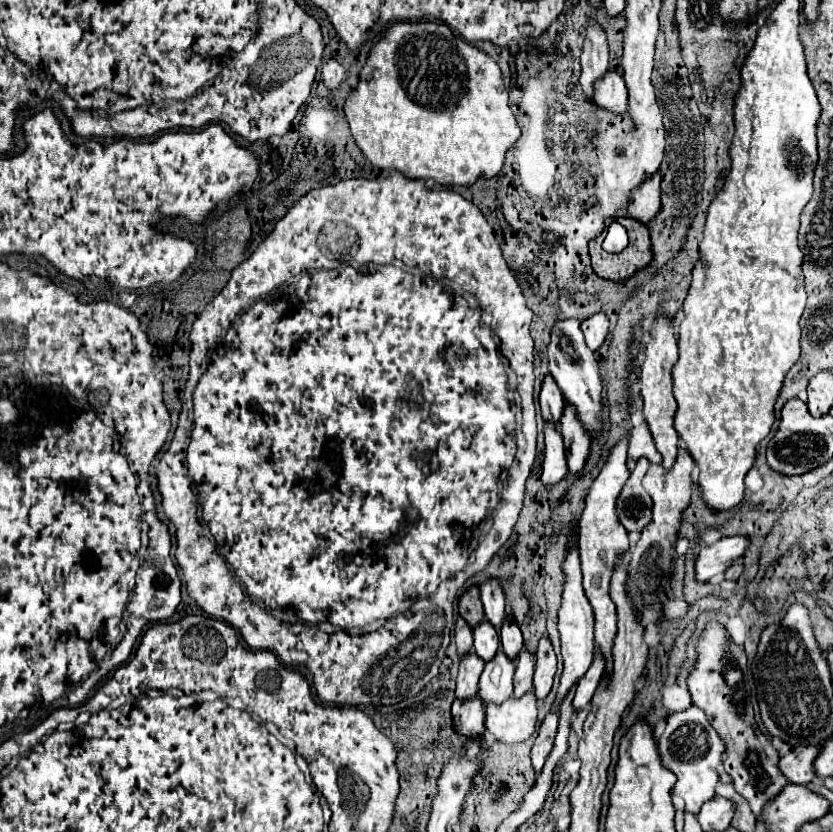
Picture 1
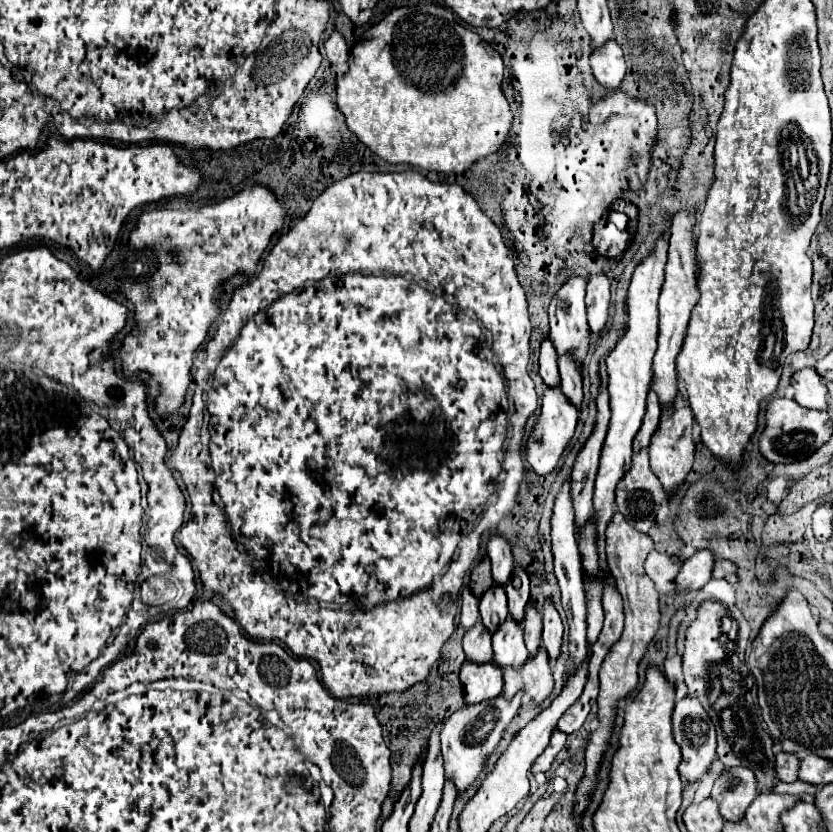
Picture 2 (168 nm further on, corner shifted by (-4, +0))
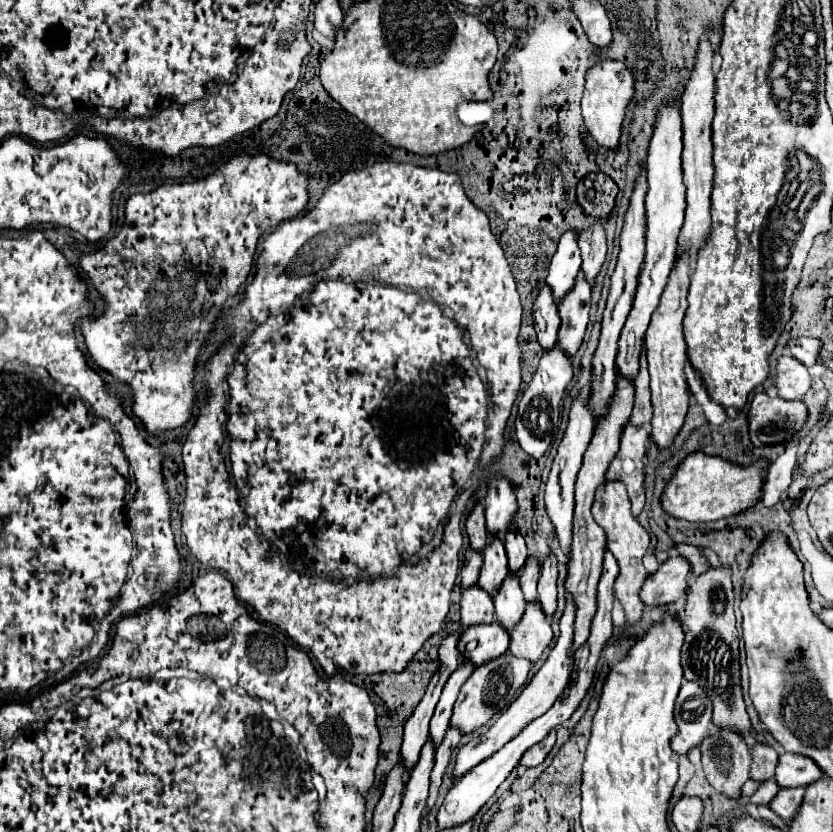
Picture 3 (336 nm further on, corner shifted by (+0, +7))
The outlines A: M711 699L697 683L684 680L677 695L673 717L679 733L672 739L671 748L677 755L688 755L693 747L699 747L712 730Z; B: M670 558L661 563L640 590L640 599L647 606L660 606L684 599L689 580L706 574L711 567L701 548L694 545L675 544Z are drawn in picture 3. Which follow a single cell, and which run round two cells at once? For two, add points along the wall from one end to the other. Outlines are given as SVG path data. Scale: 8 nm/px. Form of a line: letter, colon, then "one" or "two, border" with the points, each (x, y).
A: one
B: two, border (674, 554), (680, 554), (689, 563), (693, 576)

